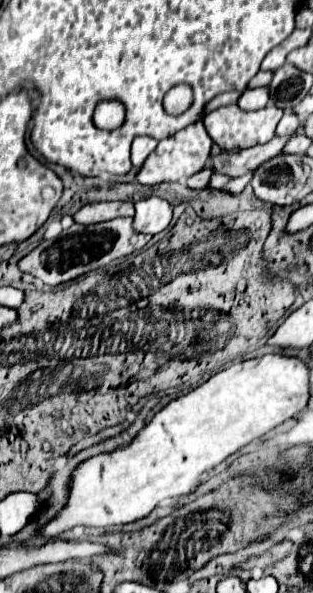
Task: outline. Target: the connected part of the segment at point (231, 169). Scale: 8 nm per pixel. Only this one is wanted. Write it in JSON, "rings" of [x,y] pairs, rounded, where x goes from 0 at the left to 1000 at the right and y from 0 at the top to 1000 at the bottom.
{"rings":[[[923,229],[904,233],[872,233],[853,243],[827,243],[789,253],[764,253],[764,256],[706,256],[693,263],[674,266],[674,287],[687,293],[719,293],[732,300],[751,297],[776,297],[796,287],[827,283],[840,273],[853,273],[859,266],[885,263],[898,256],[898,250],[911,246],[911,239],[923,236]]]}

